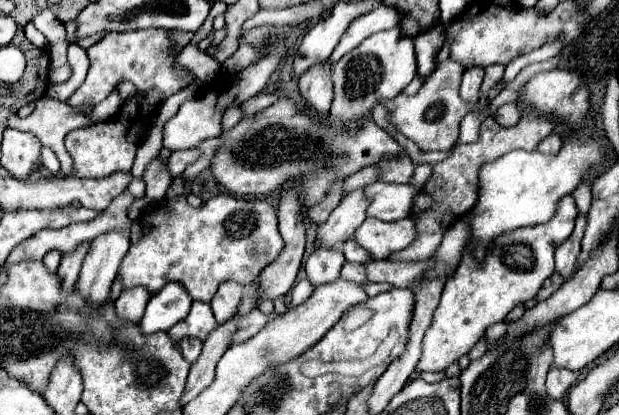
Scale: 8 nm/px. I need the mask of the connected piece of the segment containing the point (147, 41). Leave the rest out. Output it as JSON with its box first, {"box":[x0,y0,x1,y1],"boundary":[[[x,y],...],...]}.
{"box":[66,30,187,178],"boundary":[[[135,30],[135,32],[109,32],[101,42],[89,50],[91,68],[83,84],[66,101],[71,107],[95,106],[103,101],[117,86],[119,80],[129,80],[137,86],[137,96],[127,100],[119,114],[111,120],[67,134],[67,152],[75,162],[77,178],[103,178],[113,172],[129,172],[135,160],[135,152],[141,144],[141,126],[149,126],[163,100],[179,92],[187,82],[187,70],[175,68],[171,52],[171,40],[167,30]]]}

